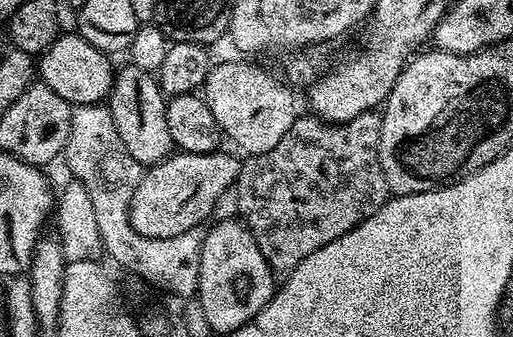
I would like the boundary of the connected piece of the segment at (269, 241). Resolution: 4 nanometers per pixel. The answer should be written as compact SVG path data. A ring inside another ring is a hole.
M376 111L364 112L359 118L351 118L345 124L332 126L325 122L318 122L312 115L301 114L298 115L297 121L291 126L291 130L287 130L287 134L283 134L283 139L272 150L267 150L267 154L259 154L258 156L246 155L241 160L241 169L237 175L236 183L239 192L239 216L251 230L255 242L263 254L263 258L267 258L269 267L273 269L274 273L288 274L293 272L295 266L299 266L299 262L303 262L303 258L307 258L307 254L315 254L315 250L327 246L327 242L335 242L335 238L355 230L355 226L359 226L359 222L371 218L371 214L378 212L384 206L386 200L390 199L391 193L379 162L380 137L381 118Z

